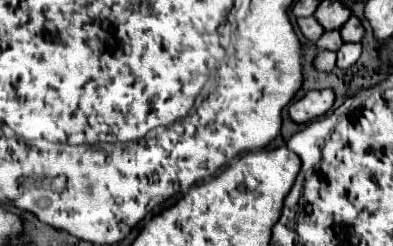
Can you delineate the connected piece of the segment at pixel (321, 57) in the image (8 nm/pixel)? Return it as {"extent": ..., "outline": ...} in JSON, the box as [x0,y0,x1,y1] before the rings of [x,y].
{"extent":[315,50,337,72],"outline":[[[321,50],[315,58],[315,66],[323,72],[333,72],[335,66],[337,66],[337,52],[327,52],[327,50]]]}

